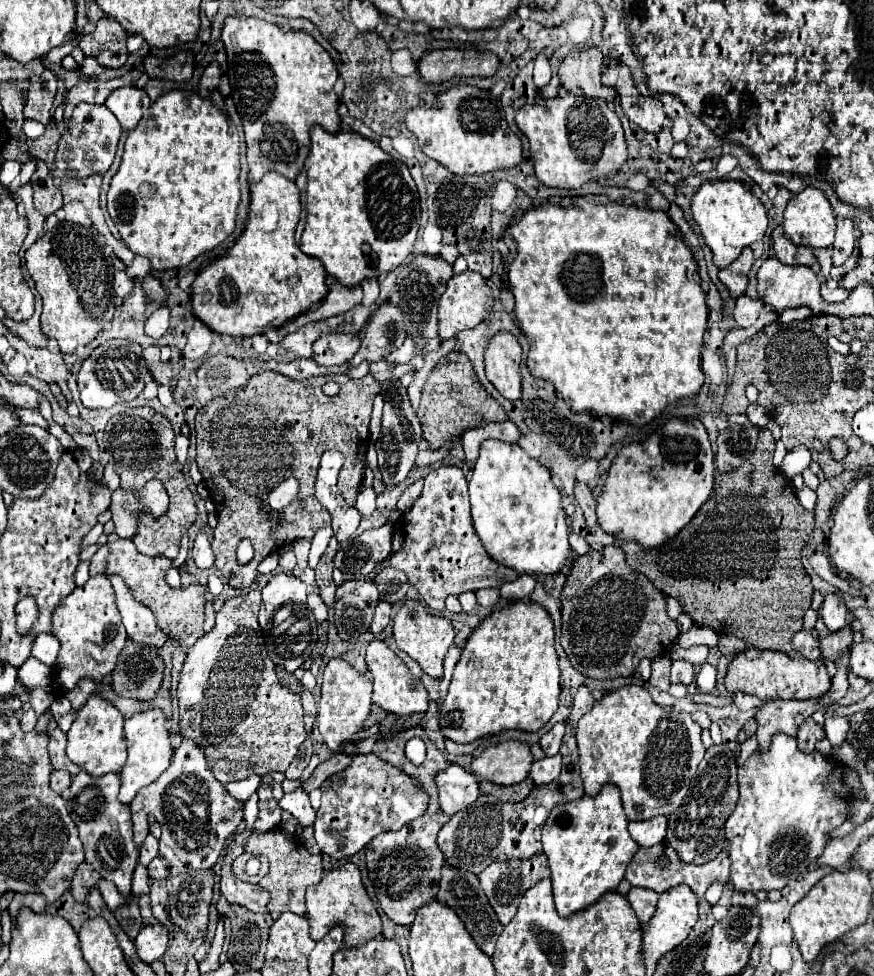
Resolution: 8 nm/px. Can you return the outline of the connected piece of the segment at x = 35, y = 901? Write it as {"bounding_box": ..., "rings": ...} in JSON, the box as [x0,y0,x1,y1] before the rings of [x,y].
{"bounding_box":[9,894,45,924],"rings":[[[15,894],[11,900],[11,906],[9,906],[13,924],[17,920],[17,914],[21,908],[31,908],[33,912],[45,912],[45,900],[41,900],[41,896],[37,896],[37,894]]]}

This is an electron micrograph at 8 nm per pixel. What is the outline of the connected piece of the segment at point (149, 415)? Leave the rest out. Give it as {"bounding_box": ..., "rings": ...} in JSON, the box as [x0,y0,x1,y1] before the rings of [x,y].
{"bounding_box":[105,406,197,560],"rings":[[[149,406],[127,408],[123,414],[117,414],[109,420],[105,428],[105,440],[111,456],[109,462],[121,478],[121,488],[137,494],[153,476],[163,480],[163,486],[169,494],[169,510],[161,518],[153,518],[147,510],[141,510],[137,518],[137,532],[133,536],[133,544],[141,554],[165,556],[173,560],[179,554],[181,534],[185,534],[195,522],[197,508],[187,480],[183,476],[183,466],[175,458],[175,434],[171,422]]]}

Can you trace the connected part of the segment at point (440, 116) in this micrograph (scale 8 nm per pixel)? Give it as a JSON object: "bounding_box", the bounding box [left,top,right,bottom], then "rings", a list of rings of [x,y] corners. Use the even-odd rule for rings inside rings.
{"bounding_box":[405,86,523,174],"rings":[[[451,86],[437,94],[435,104],[411,108],[405,124],[415,134],[419,148],[453,174],[487,174],[499,168],[513,168],[523,160],[521,140],[509,130],[499,98],[477,86]]]}

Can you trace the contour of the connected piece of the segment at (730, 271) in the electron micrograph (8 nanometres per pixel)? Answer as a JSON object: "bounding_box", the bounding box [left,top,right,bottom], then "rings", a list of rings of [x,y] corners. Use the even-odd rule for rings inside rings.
{"bounding_box":[719,248,753,298],"rings":[[[745,248],[741,252],[741,256],[733,264],[719,270],[719,280],[727,286],[731,298],[737,298],[737,296],[741,296],[745,292],[747,274],[749,274],[751,266],[753,266],[753,252],[751,252],[751,248]]]}

